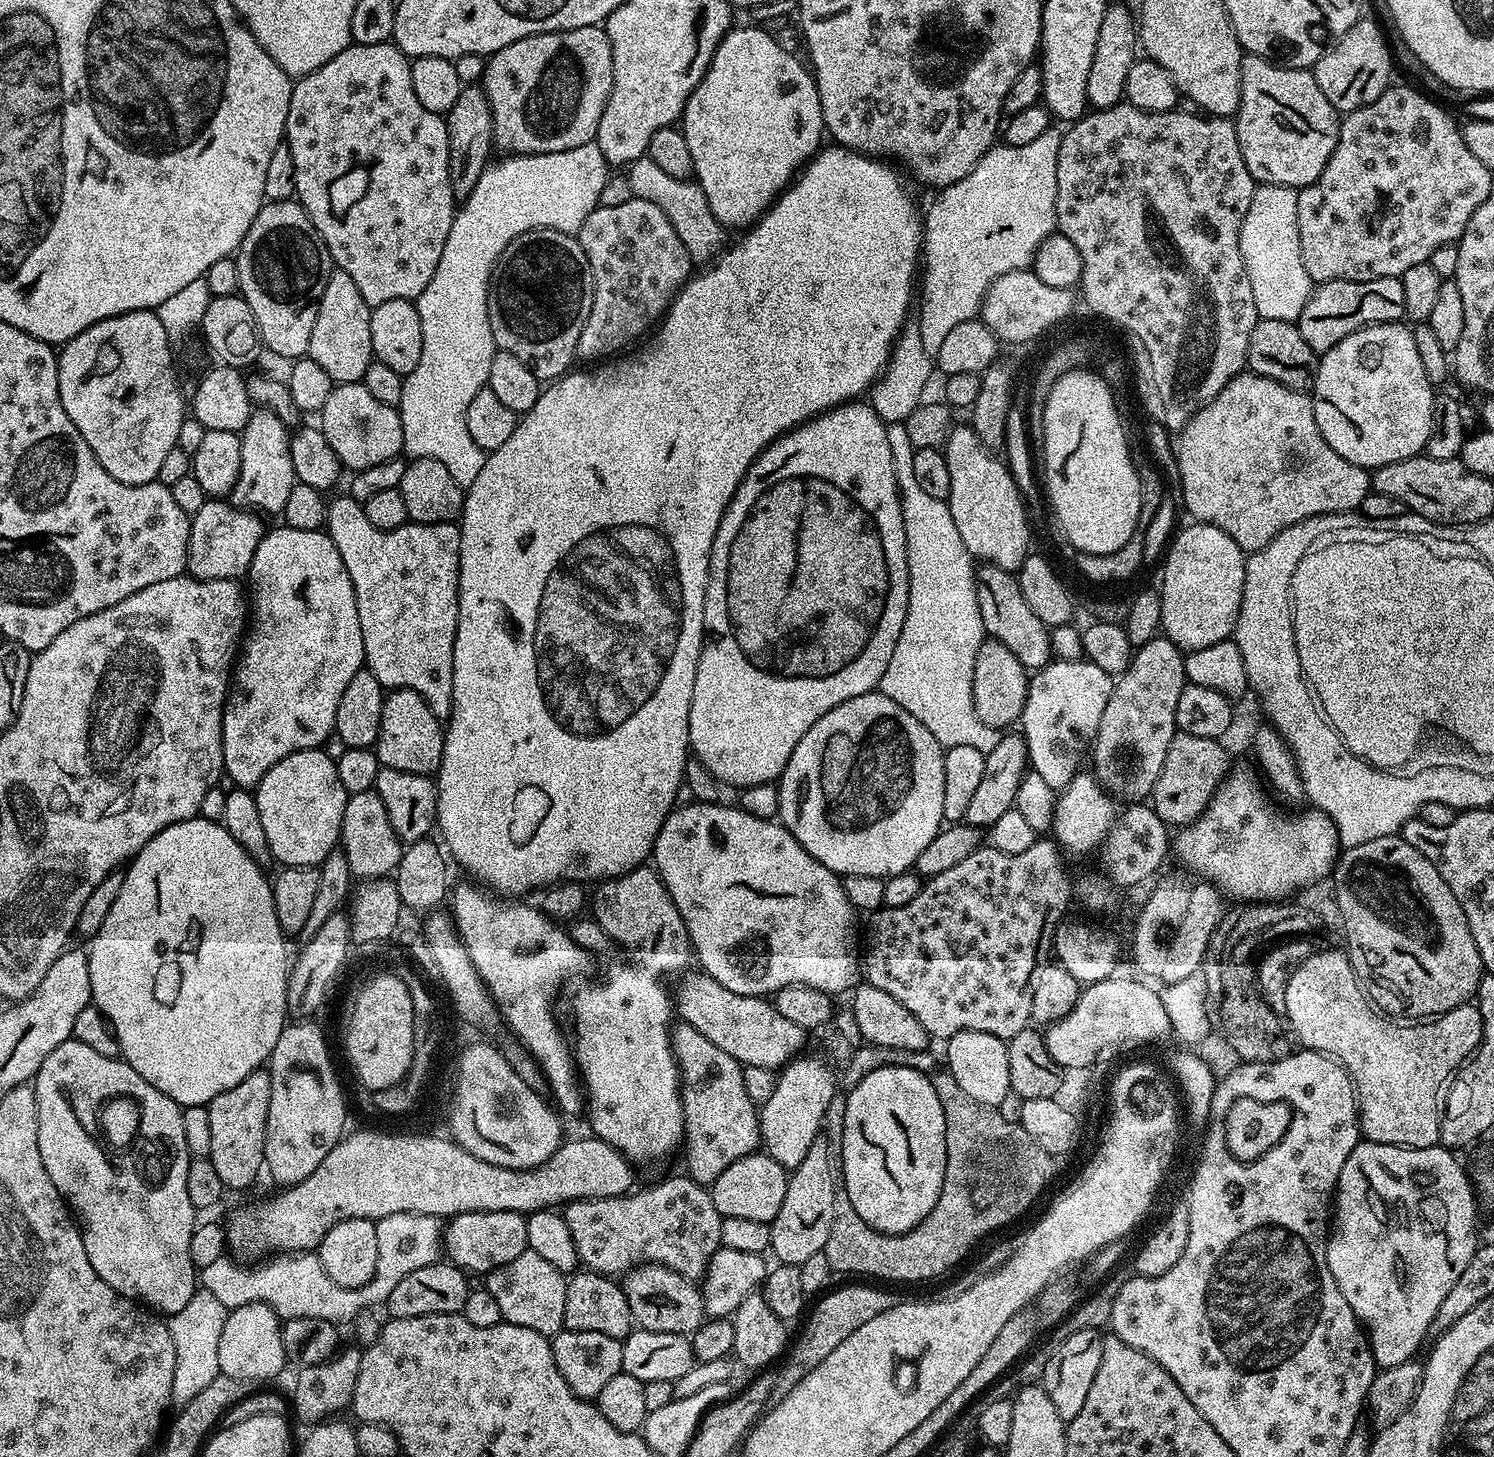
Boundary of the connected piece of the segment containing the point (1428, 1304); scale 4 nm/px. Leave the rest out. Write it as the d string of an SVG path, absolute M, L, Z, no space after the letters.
M1361 1139L1338 1174L1334 1215L1330 1220L1328 1265L1342 1298L1354 1310L1381 1369L1402 1366L1417 1355L1420 1343L1432 1332L1434 1314L1450 1294L1454 1282L1478 1247L1478 1197L1466 1168L1444 1146L1399 1148Z

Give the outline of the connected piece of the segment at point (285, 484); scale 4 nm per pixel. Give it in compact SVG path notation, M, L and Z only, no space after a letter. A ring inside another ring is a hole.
M253 411L243 432L239 433L242 450L242 466L238 466L238 482L234 482L230 500L237 509L283 513L290 490L298 483L294 474L294 462L290 462L290 428L273 412Z

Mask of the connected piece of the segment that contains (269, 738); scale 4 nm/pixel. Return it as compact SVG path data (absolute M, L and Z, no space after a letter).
M279 526L265 531L264 537L258 542L254 556L246 573L246 580L252 583L250 588L250 627L242 640L238 659L234 665L228 700L224 704L224 725L222 726L222 754L224 755L224 772L233 780L237 789L254 790L260 779L268 773L282 758L292 752L301 752L303 748L319 748L324 740L334 732L338 701L346 686L350 686L350 678L365 667L364 647L362 646L362 626L358 626L358 602L354 598L354 586L350 582L350 574L346 574L346 565L342 563L342 554L338 554L338 546L330 539L327 531L294 530L287 526Z

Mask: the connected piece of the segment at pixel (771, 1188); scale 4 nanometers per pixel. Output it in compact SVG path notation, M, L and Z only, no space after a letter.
M763 1151L752 1152L738 1158L738 1162L730 1162L730 1166L726 1166L722 1174L718 1174L718 1178L710 1186L714 1206L718 1206L721 1218L750 1218L754 1222L771 1224L782 1207L782 1198L786 1198L789 1175L789 1169L774 1162L774 1158L770 1158Z

